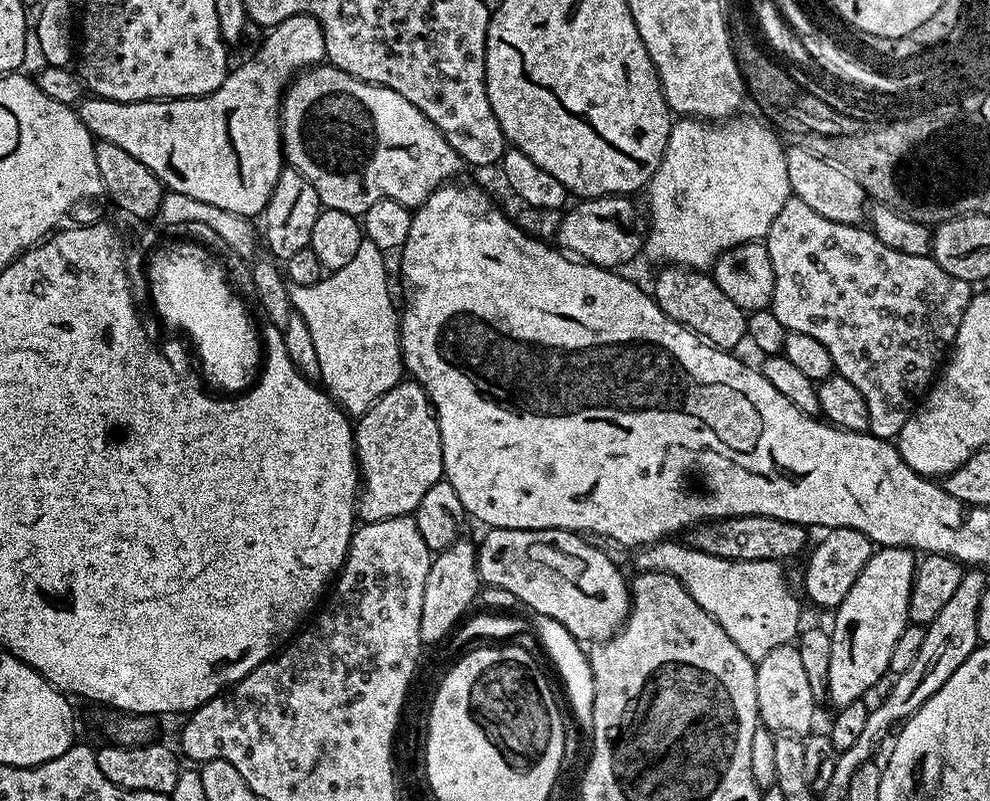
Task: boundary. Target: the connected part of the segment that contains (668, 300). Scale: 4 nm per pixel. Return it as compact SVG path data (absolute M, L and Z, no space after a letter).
M664 266L650 287L656 304L674 322L689 328L705 344L732 352L745 339L748 330L748 316L716 285L715 279L707 271L689 270L683 266Z

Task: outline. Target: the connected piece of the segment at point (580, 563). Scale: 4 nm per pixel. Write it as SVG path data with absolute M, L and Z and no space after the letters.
M488 528L485 531L484 541L479 541L478 551L476 553L476 569L480 575L481 581L485 585L493 584L502 590L510 590L510 594L516 596L517 601L521 605L525 604L526 607L532 608L531 611L538 615L548 615L556 622L560 622L562 626L570 632L570 634L580 642L603 642L609 640L610 637L615 636L620 631L625 620L628 619L630 611L630 584L624 576L620 573L620 568L603 552L600 548L595 548L591 544L591 539L585 538L578 532L567 532L566 530L558 530L557 528L547 528L546 530L514 530L513 528Z

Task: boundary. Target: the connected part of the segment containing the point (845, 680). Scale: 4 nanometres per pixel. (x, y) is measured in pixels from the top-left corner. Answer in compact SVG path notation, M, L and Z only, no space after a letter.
M877 547L872 557L862 566L862 574L850 586L850 594L842 598L842 602L834 610L836 616L830 627L830 674L828 675L827 703L832 703L833 709L850 706L850 702L864 700L867 692L879 682L883 676L889 675L890 653L894 651L894 642L902 630L907 628L910 621L908 607L911 606L912 584L915 582L917 557L911 548L882 548Z

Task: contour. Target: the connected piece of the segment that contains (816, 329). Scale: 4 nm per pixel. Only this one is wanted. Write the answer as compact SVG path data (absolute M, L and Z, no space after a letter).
M795 198L787 200L782 206L782 210L778 210L778 218L774 218L766 237L768 257L774 270L774 294L770 311L778 318L778 322L782 322L782 326L787 331L810 334L810 338L818 338L818 342L822 342L822 346L826 346L826 350L830 350L833 369L850 382L854 382L854 386L858 386L858 390L862 390L862 398L866 398L871 435L892 438L899 434L902 426L906 426L912 413L916 411L918 405L925 399L926 393L933 387L934 381L937 379L937 377L935 378L936 371L939 370L944 355L946 355L946 360L950 349L956 344L956 335L960 332L960 323L964 317L966 306L973 298L974 288L969 281L946 274L946 270L937 266L931 255L915 256L900 252L897 248L886 246L867 227L860 227L856 224L839 224L833 220L827 220L813 208L806 206L806 202Z

